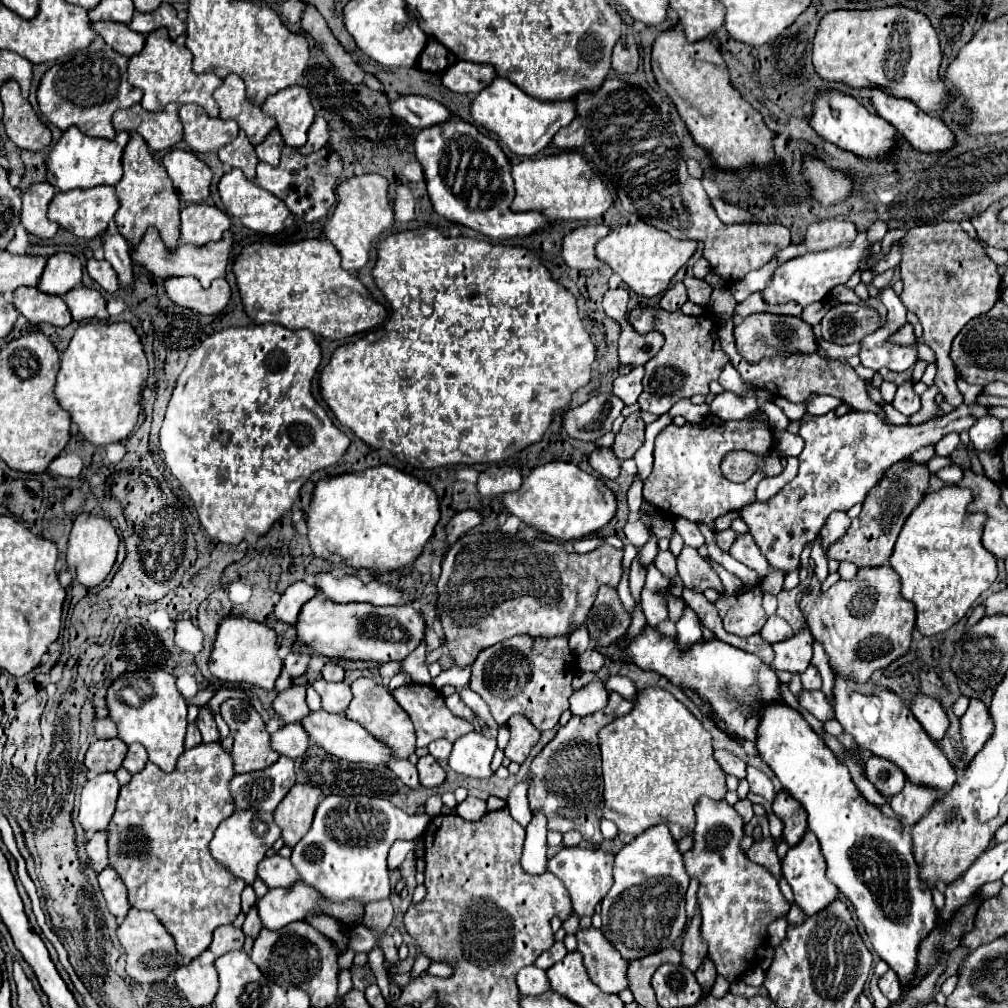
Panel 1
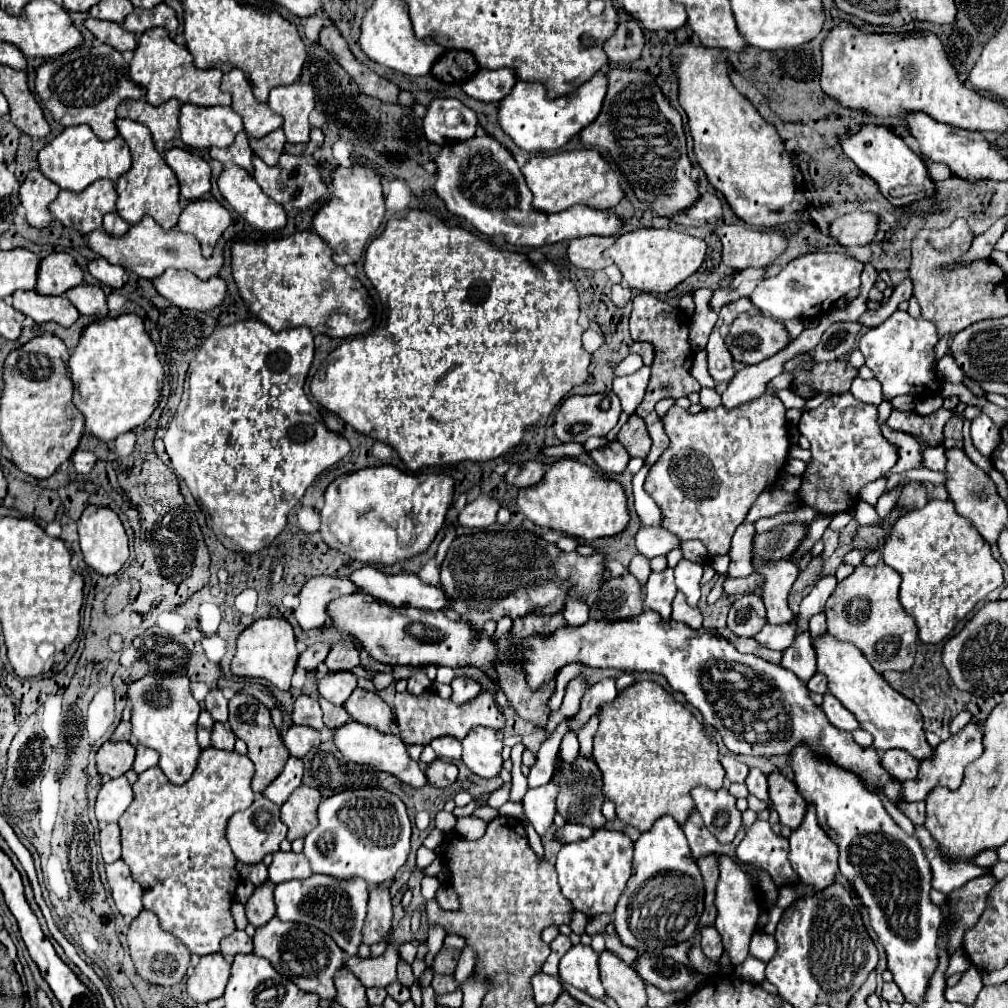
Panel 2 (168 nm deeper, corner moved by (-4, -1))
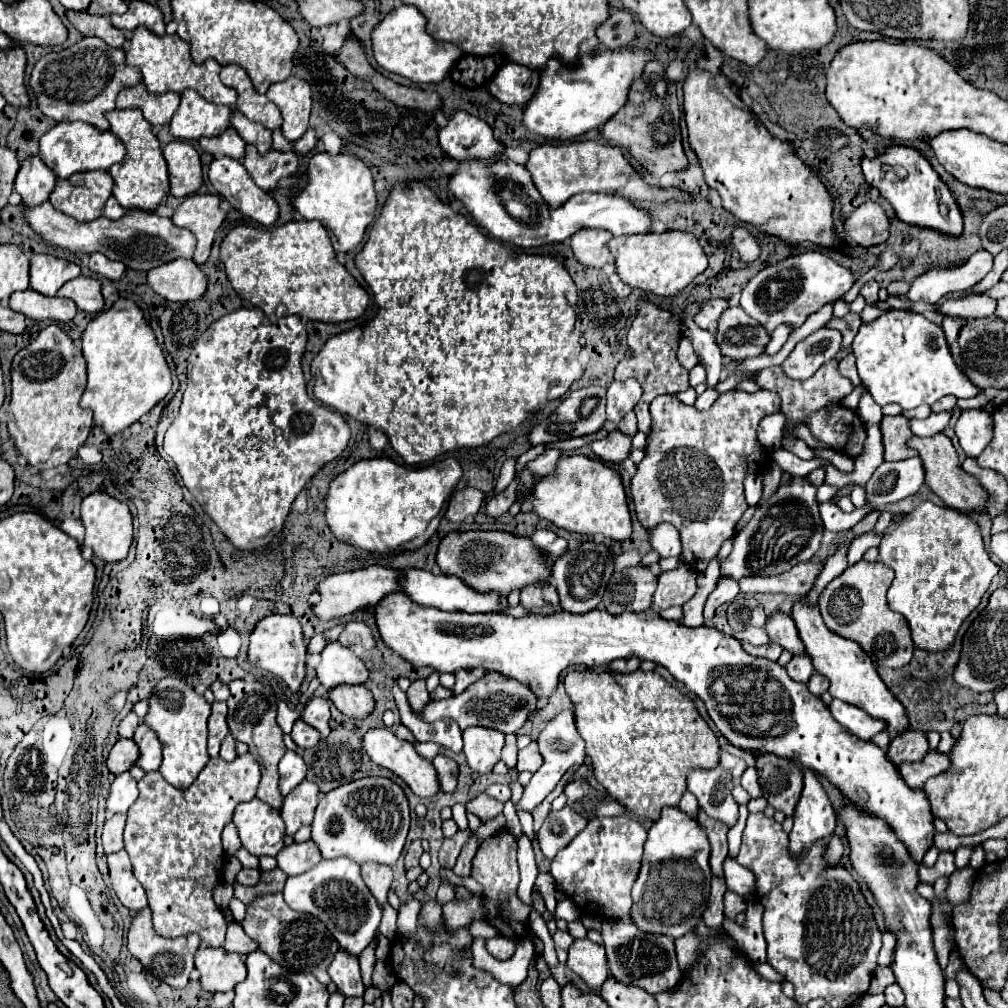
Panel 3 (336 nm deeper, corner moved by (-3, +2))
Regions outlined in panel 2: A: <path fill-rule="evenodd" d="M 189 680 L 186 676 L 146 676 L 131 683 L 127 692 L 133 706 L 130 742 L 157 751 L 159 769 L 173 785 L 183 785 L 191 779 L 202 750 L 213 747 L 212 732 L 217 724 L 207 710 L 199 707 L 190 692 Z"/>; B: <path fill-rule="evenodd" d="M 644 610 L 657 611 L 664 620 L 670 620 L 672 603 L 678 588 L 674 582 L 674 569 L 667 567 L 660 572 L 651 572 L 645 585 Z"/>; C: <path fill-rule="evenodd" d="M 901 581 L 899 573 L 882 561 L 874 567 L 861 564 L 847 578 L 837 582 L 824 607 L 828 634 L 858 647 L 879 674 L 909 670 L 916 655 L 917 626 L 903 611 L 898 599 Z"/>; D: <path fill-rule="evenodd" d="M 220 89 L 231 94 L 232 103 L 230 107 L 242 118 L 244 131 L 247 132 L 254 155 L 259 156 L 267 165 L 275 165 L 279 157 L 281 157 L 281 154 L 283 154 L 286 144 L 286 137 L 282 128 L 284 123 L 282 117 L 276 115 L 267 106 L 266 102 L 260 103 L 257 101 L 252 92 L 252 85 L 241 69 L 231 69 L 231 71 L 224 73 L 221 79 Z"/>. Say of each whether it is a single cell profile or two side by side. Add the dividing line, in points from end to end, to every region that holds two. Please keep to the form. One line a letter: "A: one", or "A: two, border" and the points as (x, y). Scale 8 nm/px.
A: two, border (202, 710), (198, 714), (196, 725), (196, 739), (202, 749)
B: one
C: one
D: two, border (281, 128), (273, 129), (258, 138), (248, 136)

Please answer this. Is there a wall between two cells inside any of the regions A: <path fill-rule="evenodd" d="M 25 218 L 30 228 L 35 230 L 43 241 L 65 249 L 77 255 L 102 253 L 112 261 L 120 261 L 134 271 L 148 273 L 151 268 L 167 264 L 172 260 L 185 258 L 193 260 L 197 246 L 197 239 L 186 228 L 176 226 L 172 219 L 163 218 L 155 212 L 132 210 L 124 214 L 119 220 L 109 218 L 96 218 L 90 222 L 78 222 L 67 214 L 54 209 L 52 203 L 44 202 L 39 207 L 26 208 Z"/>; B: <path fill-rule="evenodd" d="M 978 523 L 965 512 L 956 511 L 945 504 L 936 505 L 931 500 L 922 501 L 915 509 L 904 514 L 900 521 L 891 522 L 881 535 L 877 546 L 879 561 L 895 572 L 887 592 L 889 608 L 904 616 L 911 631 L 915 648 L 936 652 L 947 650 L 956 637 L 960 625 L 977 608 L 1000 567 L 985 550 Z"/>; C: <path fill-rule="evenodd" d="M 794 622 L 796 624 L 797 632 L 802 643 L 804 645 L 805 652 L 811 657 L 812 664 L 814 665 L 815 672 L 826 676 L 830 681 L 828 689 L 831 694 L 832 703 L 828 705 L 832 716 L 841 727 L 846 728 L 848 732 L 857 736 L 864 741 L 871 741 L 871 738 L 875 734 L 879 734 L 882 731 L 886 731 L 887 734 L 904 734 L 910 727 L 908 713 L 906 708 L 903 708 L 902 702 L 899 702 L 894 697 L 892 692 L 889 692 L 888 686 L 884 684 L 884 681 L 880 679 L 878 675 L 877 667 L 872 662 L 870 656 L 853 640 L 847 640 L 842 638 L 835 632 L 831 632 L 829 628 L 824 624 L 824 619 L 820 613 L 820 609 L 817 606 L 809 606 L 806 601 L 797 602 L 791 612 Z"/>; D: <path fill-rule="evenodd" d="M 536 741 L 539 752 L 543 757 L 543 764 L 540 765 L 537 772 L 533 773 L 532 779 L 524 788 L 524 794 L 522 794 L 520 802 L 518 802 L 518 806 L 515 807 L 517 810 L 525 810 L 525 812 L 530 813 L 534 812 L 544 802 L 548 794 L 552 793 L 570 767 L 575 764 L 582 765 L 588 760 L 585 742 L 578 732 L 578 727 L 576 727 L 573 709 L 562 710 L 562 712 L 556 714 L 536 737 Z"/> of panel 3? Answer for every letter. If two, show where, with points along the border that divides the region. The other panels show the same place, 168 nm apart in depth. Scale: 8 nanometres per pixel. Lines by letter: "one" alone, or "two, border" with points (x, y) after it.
A: one
B: one
C: two, border (834, 699), (838, 698), (861, 708), (873, 718), (879, 719), (883, 723), (885, 730)
D: one

